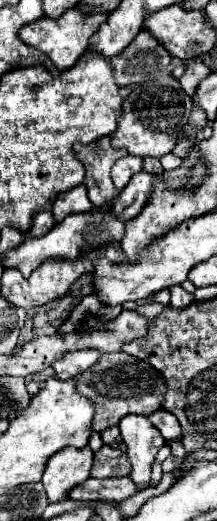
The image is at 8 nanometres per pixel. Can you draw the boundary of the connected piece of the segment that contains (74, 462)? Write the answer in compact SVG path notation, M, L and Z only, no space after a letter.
M86 445L84 449L62 449L52 457L46 465L42 483L52 503L58 503L68 497L68 491L86 481L92 469L92 449Z

